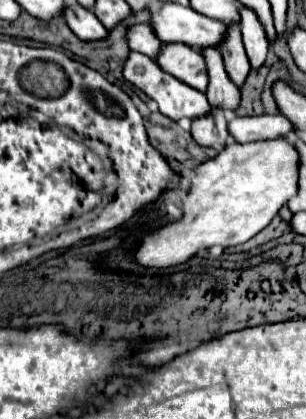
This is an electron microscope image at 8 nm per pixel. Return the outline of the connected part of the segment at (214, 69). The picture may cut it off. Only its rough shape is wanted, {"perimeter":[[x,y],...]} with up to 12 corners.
{"perimeter":[[204,49],[210,105],[240,107],[240,89],[228,79],[220,51]]}

